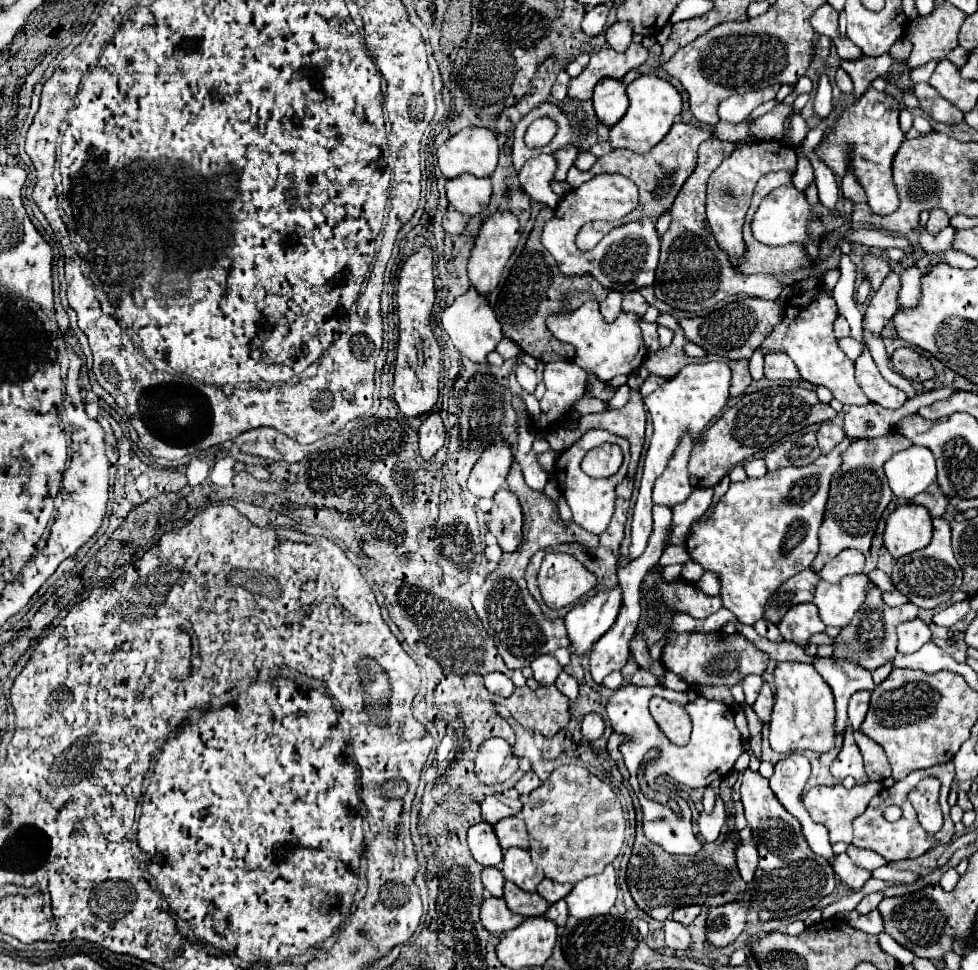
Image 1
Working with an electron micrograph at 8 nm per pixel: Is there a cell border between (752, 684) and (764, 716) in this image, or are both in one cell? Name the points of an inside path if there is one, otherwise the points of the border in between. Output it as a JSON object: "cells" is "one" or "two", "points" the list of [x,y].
{"cells":"two","points":[[752,705],[755,703],[755,700],[757,700],[759,692],[761,691],[764,682]]}

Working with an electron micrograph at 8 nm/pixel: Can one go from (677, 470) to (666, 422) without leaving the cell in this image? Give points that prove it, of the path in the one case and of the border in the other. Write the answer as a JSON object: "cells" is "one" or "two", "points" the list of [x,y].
{"cells":"two","points":[[654,485],[657,478],[664,474],[673,452],[676,451],[677,446],[680,445],[680,441],[683,440],[685,435]]}

